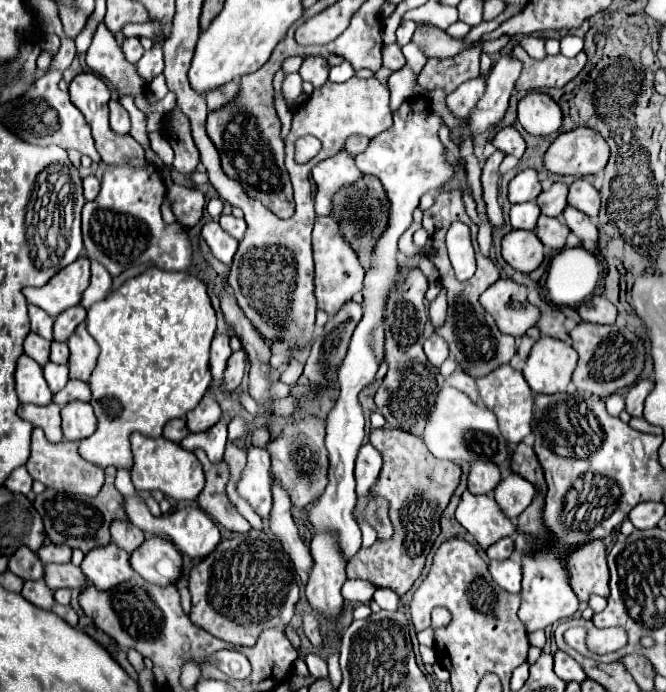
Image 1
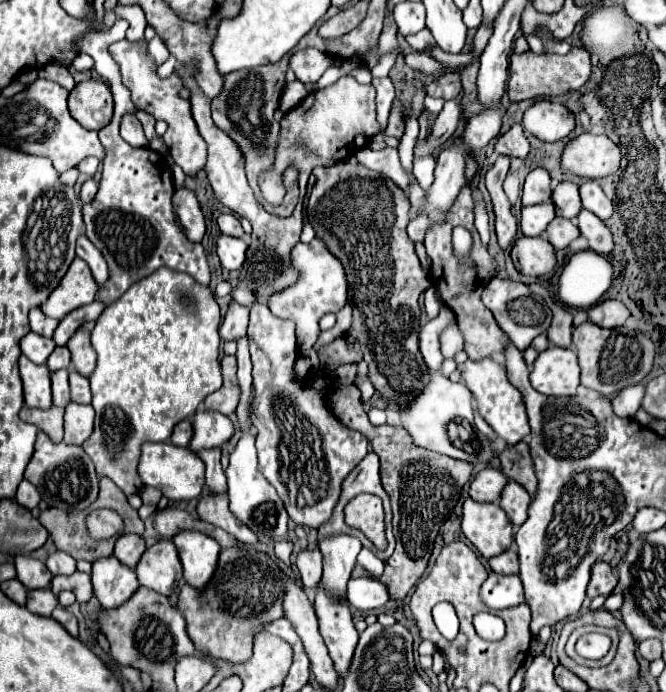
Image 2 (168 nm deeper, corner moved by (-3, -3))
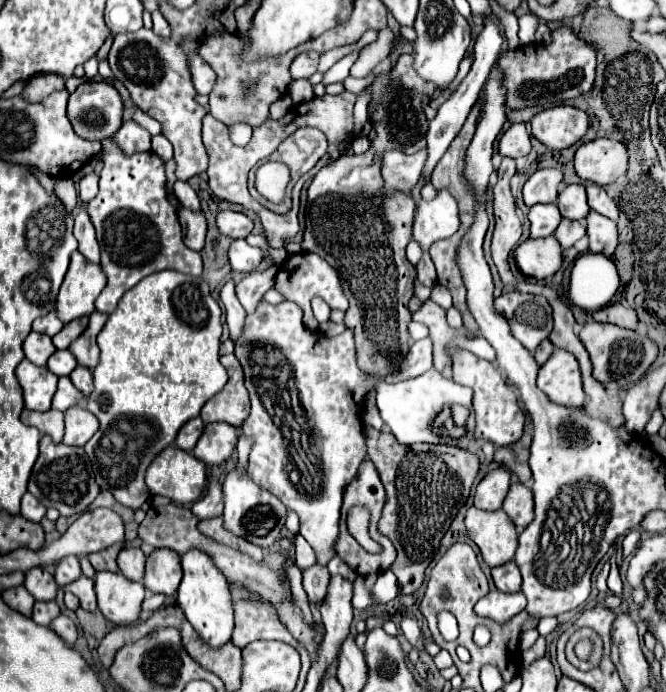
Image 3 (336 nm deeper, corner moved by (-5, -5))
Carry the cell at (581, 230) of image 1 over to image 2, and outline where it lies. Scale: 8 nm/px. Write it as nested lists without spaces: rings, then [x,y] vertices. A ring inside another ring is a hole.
[[[581,209],[579,217],[577,217],[577,225],[581,229],[581,235],[587,237],[589,241],[589,247],[599,253],[599,255],[611,255],[613,251],[613,237],[611,237],[611,231],[609,227],[597,217],[593,215],[591,211],[587,209]]]

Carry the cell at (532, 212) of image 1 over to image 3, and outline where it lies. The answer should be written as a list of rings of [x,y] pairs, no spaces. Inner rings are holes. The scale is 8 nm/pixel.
[[[556,203],[533,205],[529,209],[531,237],[549,237],[549,235],[553,235],[561,219],[562,216]]]

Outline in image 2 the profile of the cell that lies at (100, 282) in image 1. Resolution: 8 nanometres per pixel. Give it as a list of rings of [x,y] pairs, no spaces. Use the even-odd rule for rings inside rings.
[[[85,233],[79,235],[79,239],[77,239],[77,257],[81,257],[89,265],[89,269],[91,269],[91,273],[99,285],[103,285],[107,281],[107,277],[109,277],[107,263],[103,259],[101,251],[93,243],[89,243]]]

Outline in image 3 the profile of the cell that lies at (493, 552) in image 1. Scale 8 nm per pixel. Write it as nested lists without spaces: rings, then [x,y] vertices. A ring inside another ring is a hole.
[[[509,561],[505,565],[493,567],[491,575],[493,575],[495,587],[505,591],[505,593],[513,593],[513,591],[521,589],[521,573],[519,573],[515,561]]]

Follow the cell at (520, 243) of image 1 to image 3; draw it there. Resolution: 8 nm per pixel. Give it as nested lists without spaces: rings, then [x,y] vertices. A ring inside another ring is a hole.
[[[553,235],[545,239],[529,237],[515,249],[513,255],[523,275],[533,279],[549,279],[561,267],[561,245]]]

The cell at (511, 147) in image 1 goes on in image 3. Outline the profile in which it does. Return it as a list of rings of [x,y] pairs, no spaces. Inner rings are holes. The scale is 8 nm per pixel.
[[[525,123],[511,125],[499,141],[499,153],[503,157],[517,159],[517,157],[529,155],[529,151],[531,151],[531,141],[529,141],[529,133],[525,129]]]

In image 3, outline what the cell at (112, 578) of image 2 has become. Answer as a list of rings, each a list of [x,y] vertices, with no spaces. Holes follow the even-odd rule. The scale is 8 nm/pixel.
[[[99,571],[95,575],[95,593],[101,613],[115,625],[129,625],[139,619],[145,597],[143,583],[127,579],[123,573]]]

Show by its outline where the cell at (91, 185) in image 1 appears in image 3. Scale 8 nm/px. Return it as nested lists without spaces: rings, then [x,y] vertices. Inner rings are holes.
[[[91,173],[79,181],[79,197],[83,203],[91,201],[97,195],[97,179],[99,177],[95,173]]]

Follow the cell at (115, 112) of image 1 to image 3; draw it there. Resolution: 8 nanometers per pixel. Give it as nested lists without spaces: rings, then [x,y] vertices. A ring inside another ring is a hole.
[[[127,121],[121,125],[121,129],[115,133],[117,145],[125,153],[139,153],[139,151],[151,151],[151,133],[143,129],[135,121]]]

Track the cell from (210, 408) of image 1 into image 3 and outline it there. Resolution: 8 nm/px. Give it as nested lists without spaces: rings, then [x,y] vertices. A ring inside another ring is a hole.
[[[207,423],[193,455],[205,465],[219,465],[227,461],[237,445],[237,429],[229,423]]]

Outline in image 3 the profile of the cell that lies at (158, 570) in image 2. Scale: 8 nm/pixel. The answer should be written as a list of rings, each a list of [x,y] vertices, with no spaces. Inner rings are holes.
[[[155,549],[147,557],[143,585],[153,593],[175,595],[181,583],[181,557],[173,549]]]

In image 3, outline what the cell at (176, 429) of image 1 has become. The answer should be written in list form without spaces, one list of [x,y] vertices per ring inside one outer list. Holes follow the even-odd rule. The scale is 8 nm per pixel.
[[[195,417],[195,419],[187,421],[187,423],[181,427],[181,431],[177,433],[175,445],[177,445],[179,449],[191,451],[191,449],[195,447],[197,439],[201,437],[201,433],[203,433],[203,421],[201,421],[201,417]]]

